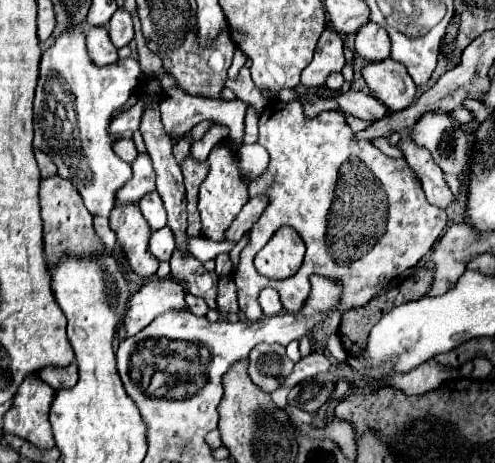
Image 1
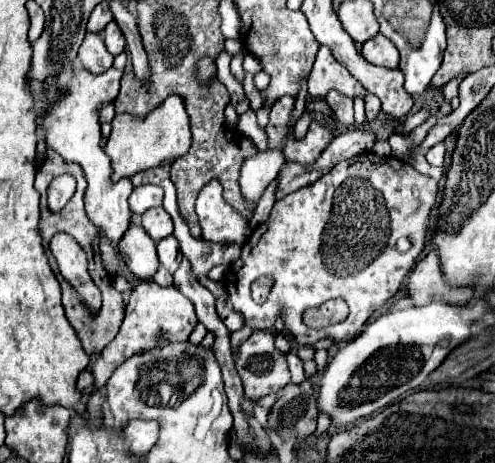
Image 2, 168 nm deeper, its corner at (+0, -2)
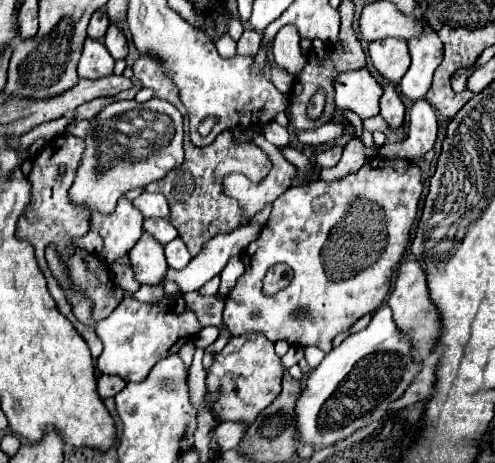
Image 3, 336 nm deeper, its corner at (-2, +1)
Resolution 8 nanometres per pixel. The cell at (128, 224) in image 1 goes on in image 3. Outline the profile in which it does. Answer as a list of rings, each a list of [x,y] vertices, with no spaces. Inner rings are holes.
[[[148,232],[136,242],[136,246],[128,254],[130,266],[134,270],[134,278],[140,284],[158,286],[164,282],[168,264],[164,258],[164,246],[160,246]]]

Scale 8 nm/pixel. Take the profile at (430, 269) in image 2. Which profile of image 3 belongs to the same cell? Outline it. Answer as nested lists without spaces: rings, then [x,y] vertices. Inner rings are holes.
[[[406,260],[400,264],[392,292],[388,296],[388,306],[392,308],[394,314],[394,322],[400,328],[402,336],[410,338],[412,344],[412,356],[416,358],[416,362],[424,362],[428,358],[428,354],[432,352],[436,338],[440,334],[440,320],[438,320],[438,312],[436,306],[432,306],[430,298],[428,298],[428,286],[426,286],[426,276],[420,268],[420,264],[416,260]]]

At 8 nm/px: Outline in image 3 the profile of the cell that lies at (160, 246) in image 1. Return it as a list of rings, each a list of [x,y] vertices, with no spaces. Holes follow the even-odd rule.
[[[174,238],[172,242],[168,242],[168,244],[164,246],[164,250],[166,250],[168,266],[174,268],[174,270],[182,270],[182,268],[192,260],[190,252],[186,250],[186,244],[184,244],[180,238]]]

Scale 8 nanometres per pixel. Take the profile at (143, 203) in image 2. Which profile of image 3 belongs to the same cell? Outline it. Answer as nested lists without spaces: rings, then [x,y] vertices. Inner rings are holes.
[[[144,192],[132,204],[144,214],[144,218],[168,218],[168,214],[170,214],[166,198],[158,192],[156,194]]]

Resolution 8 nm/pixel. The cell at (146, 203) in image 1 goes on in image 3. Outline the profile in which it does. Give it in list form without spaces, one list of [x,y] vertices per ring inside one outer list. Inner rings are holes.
[[[148,218],[148,220],[144,220],[144,230],[148,234],[152,234],[162,246],[166,246],[168,242],[172,242],[178,236],[176,228],[170,224],[168,218]]]

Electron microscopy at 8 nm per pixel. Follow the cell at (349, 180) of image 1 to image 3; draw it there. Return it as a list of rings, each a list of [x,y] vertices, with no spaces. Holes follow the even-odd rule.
[[[374,156],[372,160],[368,160],[358,172],[354,174],[348,174],[346,178],[342,180],[336,180],[336,182],[330,182],[330,184],[324,184],[320,182],[322,186],[292,186],[288,188],[274,204],[272,204],[272,214],[260,234],[258,240],[254,240],[246,250],[244,250],[244,262],[246,262],[246,272],[238,278],[234,290],[226,296],[226,308],[224,308],[224,324],[226,328],[230,330],[232,336],[240,336],[240,334],[248,334],[248,332],[262,332],[268,340],[272,342],[278,342],[278,340],[286,340],[288,344],[292,346],[320,346],[322,352],[330,352],[332,350],[332,340],[336,338],[336,334],[348,330],[360,316],[368,314],[368,312],[374,312],[378,310],[378,306],[382,304],[382,300],[386,298],[388,290],[390,290],[390,276],[394,272],[394,266],[400,262],[404,250],[408,248],[410,244],[410,228],[414,224],[414,218],[416,218],[416,212],[418,212],[418,200],[420,200],[420,194],[422,194],[422,180],[420,180],[420,168],[412,162],[412,160],[384,160],[380,156]],[[278,262],[284,262],[292,268],[292,282],[276,292],[274,296],[268,296],[264,294],[262,290],[262,280],[264,280],[264,274],[270,266],[278,264]],[[258,310],[260,316],[258,318],[252,318],[252,312]],[[298,310],[304,310],[304,318],[294,318],[294,314]]]

